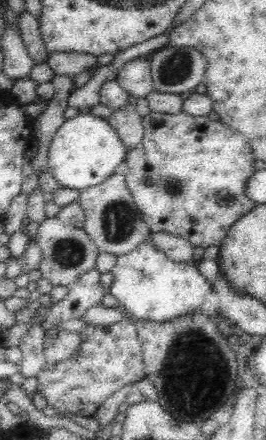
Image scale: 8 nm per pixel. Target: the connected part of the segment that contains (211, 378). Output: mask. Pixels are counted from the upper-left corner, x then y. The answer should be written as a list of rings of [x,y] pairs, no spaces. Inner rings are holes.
[[[200,311],[165,321],[134,322],[143,345],[145,376],[154,384],[159,404],[179,422],[199,422],[212,418],[237,388],[237,358],[227,338]]]

